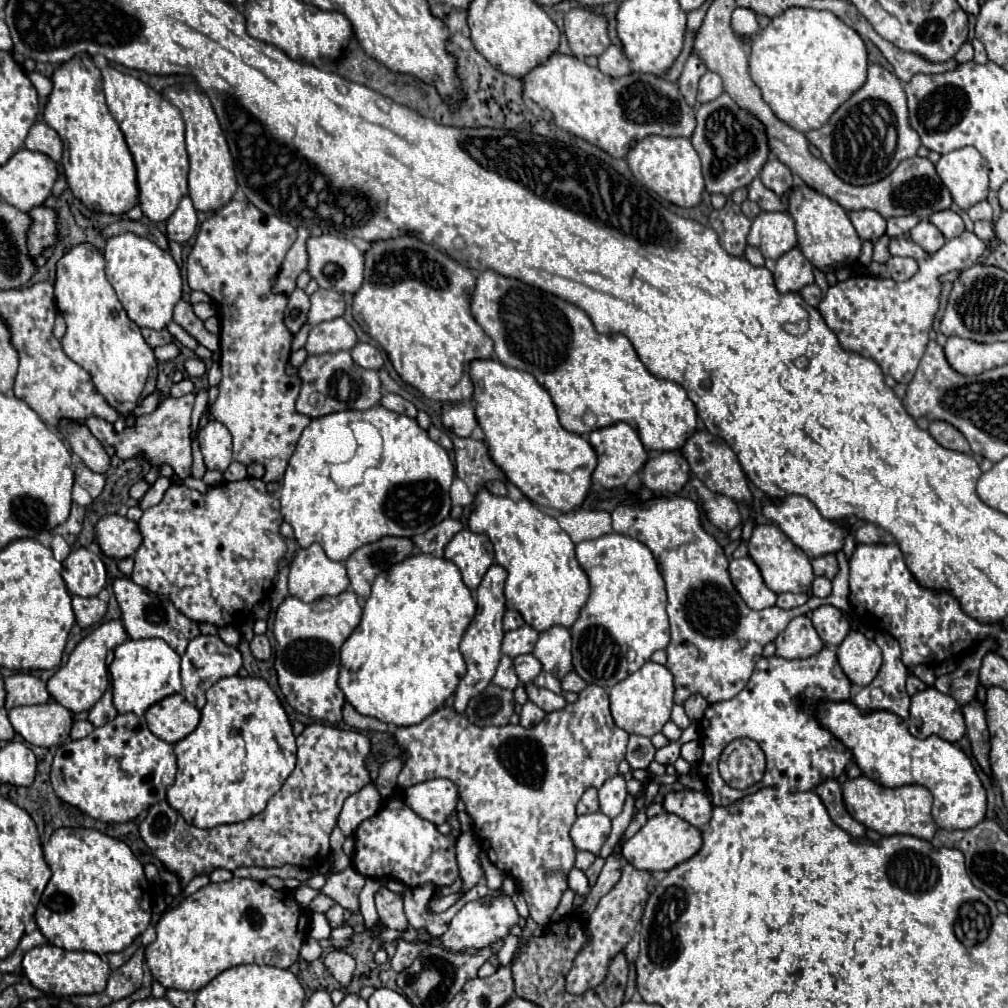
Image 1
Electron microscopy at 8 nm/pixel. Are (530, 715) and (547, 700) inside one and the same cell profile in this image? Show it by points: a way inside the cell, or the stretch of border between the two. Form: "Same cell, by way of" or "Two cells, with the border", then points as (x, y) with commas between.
Two cells, with the border (529, 700), (533, 701), (536, 705), (538, 705), (538, 707), (540, 707), (540, 709), (543, 709), (547, 714)

